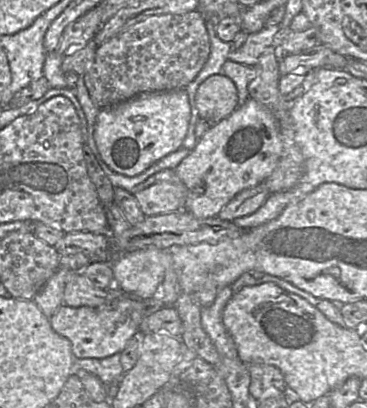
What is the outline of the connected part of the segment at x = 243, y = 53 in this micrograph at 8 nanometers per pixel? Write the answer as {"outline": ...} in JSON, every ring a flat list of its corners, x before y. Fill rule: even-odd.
{"outline":[[266,25,256,33,249,33,246,41,238,49,231,49,228,60,247,66,255,66,263,52,274,45,274,36,280,30,279,25]]}

